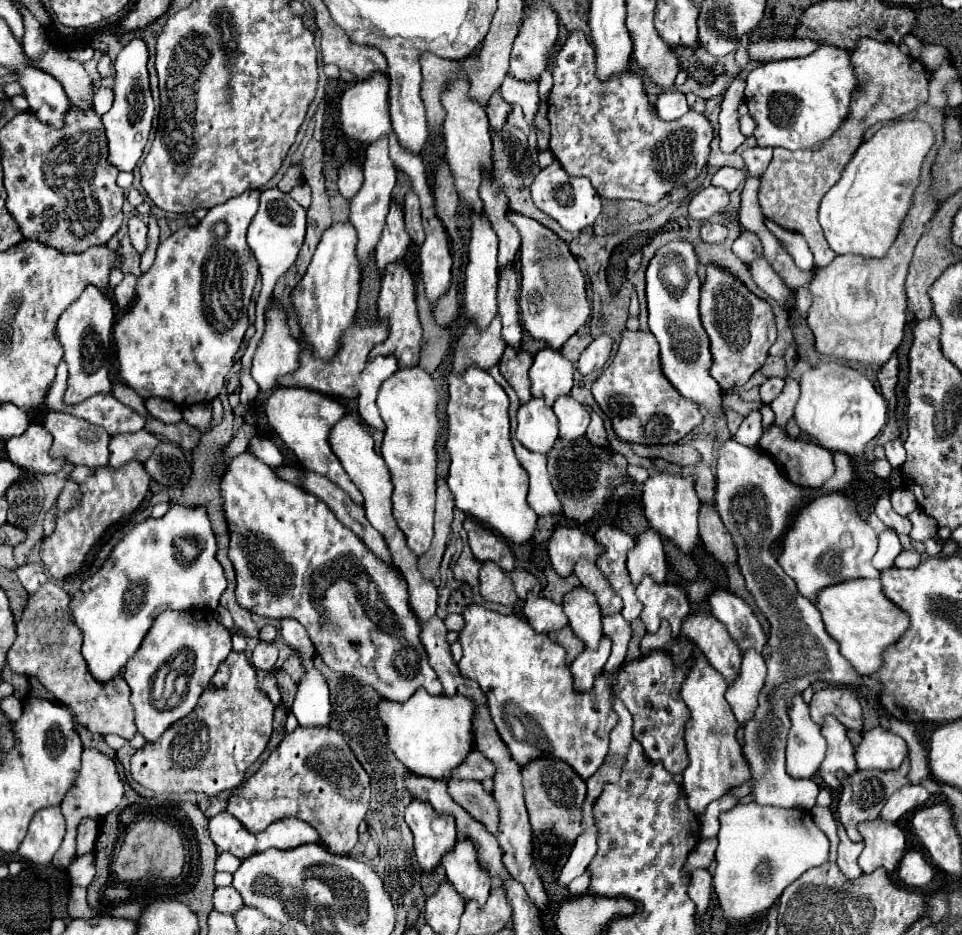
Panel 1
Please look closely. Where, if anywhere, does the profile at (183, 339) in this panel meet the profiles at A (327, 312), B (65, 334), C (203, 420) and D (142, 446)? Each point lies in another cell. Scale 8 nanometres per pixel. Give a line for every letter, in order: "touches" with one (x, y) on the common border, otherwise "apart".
A: apart
B: touches (111, 334)
C: touches (196, 402)
D: apart

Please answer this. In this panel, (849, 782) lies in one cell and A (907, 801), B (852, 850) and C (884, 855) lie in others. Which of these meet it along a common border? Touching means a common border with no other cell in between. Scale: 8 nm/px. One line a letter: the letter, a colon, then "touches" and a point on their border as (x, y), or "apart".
A: touches (891, 795)
B: touches (847, 833)
C: touches (865, 821)

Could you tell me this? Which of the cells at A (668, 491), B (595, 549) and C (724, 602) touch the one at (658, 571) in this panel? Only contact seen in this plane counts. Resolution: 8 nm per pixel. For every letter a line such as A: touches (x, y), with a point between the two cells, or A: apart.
A: touches (656, 531)
B: apart
C: apart

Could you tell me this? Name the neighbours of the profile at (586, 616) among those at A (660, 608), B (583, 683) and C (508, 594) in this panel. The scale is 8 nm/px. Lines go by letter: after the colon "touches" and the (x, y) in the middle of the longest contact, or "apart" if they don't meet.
A: apart
B: touches (596, 647)
C: apart

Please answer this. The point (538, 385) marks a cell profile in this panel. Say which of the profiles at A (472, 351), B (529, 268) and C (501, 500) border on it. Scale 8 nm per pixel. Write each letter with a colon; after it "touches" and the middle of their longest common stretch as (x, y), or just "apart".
A: apart
B: touches (553, 349)
C: apart

